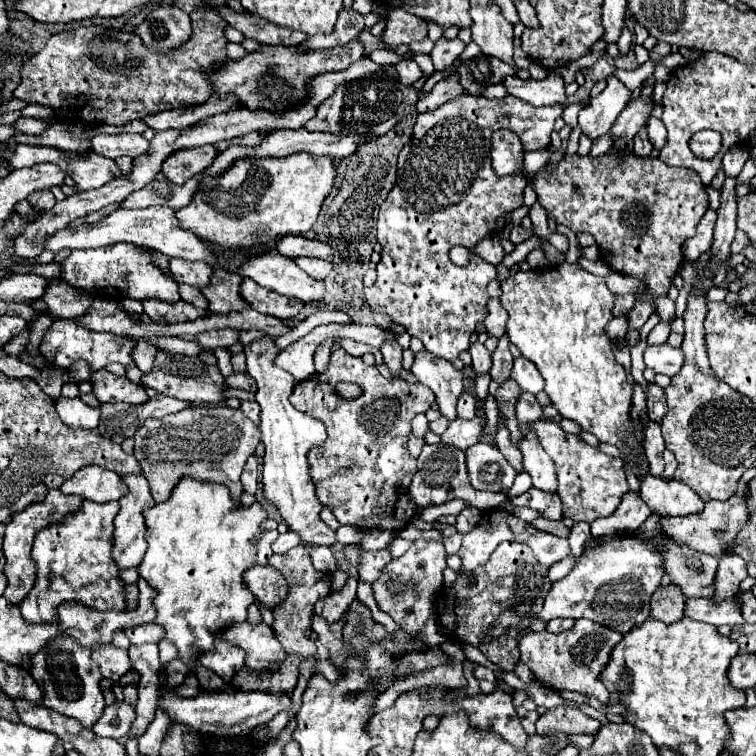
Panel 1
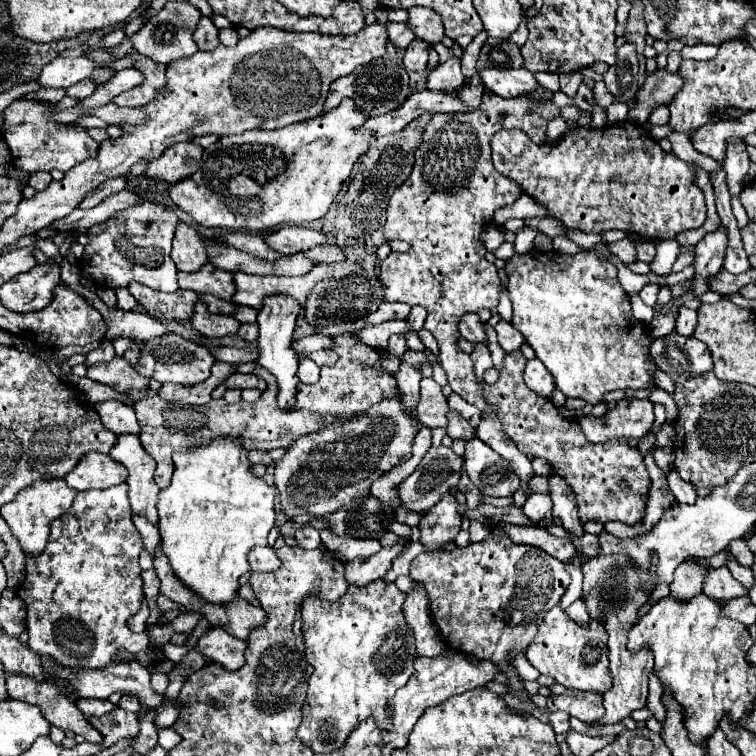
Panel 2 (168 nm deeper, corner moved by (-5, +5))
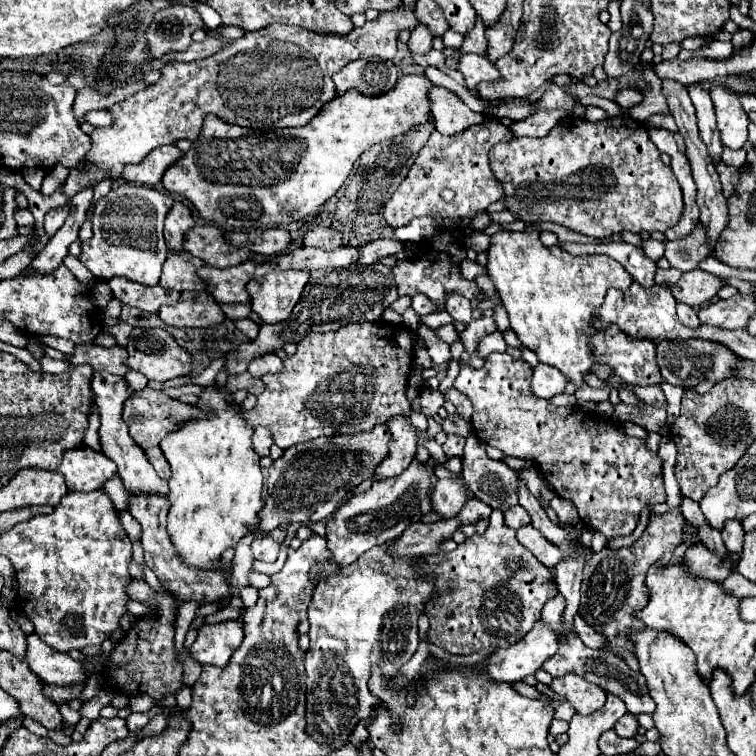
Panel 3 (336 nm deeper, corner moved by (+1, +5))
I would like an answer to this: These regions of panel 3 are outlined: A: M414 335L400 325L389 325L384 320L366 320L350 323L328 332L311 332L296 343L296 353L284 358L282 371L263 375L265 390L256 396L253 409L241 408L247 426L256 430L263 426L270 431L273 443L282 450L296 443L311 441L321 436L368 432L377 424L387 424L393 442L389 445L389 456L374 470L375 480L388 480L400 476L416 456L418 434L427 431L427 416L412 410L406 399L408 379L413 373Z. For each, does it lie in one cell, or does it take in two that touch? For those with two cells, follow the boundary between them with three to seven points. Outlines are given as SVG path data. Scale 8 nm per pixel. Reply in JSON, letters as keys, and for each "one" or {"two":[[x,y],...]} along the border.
{"A":{"two":[[411,409],[407,415],[393,415],[385,423]]}}

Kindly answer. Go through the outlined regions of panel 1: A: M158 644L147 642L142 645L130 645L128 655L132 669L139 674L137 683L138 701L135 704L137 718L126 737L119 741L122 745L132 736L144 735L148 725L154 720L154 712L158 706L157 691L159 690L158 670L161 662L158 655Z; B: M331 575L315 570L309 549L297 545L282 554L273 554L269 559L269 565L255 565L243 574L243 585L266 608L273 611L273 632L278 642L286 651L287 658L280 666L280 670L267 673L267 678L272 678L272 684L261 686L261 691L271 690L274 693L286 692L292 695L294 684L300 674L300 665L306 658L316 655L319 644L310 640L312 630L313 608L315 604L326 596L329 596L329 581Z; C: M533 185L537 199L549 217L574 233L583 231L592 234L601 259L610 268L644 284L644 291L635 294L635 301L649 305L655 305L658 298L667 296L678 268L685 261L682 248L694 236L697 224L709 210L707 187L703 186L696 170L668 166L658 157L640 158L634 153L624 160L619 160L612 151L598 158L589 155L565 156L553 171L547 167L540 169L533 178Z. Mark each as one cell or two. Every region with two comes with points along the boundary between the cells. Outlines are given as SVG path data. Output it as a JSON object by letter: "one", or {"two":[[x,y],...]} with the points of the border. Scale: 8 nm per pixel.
{"A":"one","B":{"two":[[268,565],[273,565],[283,575],[289,586],[284,601],[272,610]]},"C":"one"}

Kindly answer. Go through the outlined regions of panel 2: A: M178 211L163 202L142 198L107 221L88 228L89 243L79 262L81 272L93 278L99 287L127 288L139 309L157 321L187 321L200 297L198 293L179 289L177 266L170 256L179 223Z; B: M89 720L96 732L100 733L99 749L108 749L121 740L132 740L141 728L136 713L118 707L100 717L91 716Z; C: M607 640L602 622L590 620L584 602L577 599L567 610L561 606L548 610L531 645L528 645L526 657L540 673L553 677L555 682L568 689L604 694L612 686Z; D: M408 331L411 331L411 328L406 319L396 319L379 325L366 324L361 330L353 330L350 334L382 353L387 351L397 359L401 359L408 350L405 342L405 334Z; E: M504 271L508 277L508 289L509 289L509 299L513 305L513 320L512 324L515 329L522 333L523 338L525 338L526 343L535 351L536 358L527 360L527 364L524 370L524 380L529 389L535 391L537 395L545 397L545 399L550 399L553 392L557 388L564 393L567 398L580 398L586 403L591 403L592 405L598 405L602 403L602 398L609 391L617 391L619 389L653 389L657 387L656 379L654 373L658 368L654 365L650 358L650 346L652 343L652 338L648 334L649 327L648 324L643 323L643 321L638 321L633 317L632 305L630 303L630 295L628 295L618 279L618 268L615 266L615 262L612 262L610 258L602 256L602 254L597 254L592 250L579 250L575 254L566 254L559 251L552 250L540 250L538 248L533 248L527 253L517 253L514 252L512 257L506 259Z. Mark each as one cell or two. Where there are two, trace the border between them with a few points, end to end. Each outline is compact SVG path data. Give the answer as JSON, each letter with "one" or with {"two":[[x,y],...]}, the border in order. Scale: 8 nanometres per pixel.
{"A":{"two":[[127,287],[134,280],[159,291],[170,292],[179,289]]},"B":"one","C":{"two":[[566,610],[566,614],[583,627],[587,627],[590,620]]},"D":{"two":[[404,334],[392,334],[387,339],[386,350]]},"E":{"two":[[536,358],[542,362],[554,378],[554,385],[556,387]]}}

